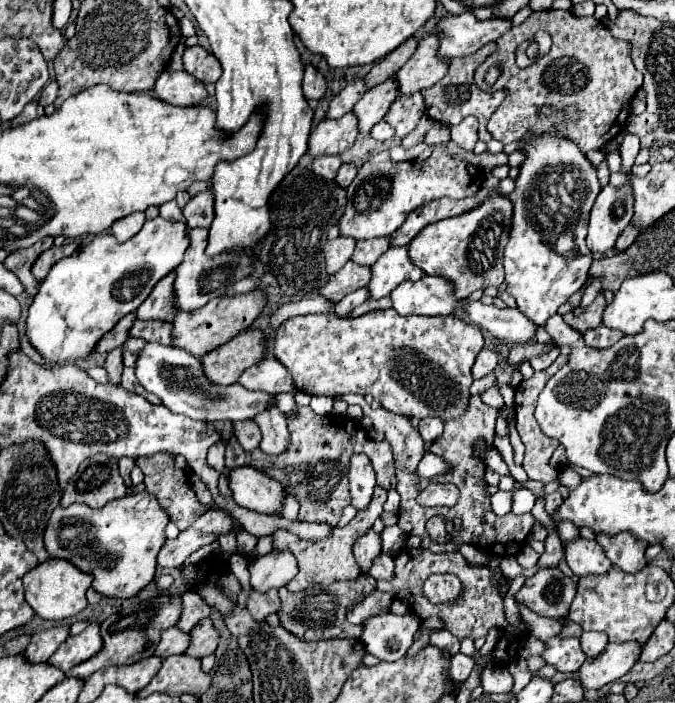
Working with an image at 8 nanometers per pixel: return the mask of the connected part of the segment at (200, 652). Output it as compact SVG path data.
M204 618L190 630L190 644L184 654L194 658L204 658L214 654L216 646L218 646L218 632L214 630L212 620Z

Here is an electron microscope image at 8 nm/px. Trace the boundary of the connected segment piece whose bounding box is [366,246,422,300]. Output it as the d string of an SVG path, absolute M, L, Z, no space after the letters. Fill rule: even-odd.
M388 248L382 258L372 264L372 278L366 286L368 298L378 300L388 296L400 282L418 278L422 278L422 270L416 270L416 266L410 262L408 248Z

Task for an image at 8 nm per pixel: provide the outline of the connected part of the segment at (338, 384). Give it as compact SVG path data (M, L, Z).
M394 308L390 310L374 310L374 312L368 312L364 316L358 316L358 318L338 318L334 316L332 312L328 314L306 314L306 316L296 316L296 318L290 318L286 320L278 332L276 332L276 340L274 340L274 348L272 348L272 354L278 358L280 364L284 364L288 368L288 372L292 374L292 380L294 380L294 386L306 394L312 394L312 396L338 396L338 394L348 394L348 392L354 392L354 394L370 394L374 400L378 400L382 404L382 408L394 412L394 414L402 414L402 416L414 416L418 420L426 418L426 416L438 416L442 420L450 420L450 418L456 418L458 414L462 414L462 410L466 410L466 402L470 398L470 384L472 384L472 364L478 356L478 352L482 350L484 346L484 336L482 332L472 326L472 324L466 324L464 320L460 318L438 318L438 316L400 316Z

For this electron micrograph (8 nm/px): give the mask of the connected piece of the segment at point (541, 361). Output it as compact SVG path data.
M554 348L554 350L550 350L548 354L540 354L540 356L534 356L532 360L530 360L530 364L532 364L532 368L536 370L536 372L540 372L540 370L544 370L544 368L548 368L556 358L558 358L558 354L560 354L560 348Z

